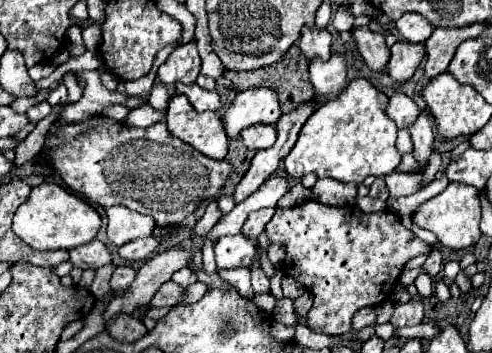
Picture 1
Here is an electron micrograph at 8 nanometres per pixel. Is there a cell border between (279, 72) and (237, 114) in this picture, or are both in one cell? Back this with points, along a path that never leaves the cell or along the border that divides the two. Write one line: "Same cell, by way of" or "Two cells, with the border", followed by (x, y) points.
Two cells, with the border (237, 92), (242, 92), (246, 91), (246, 89), (261, 86), (269, 87), (271, 90), (276, 90), (279, 97), (282, 115)

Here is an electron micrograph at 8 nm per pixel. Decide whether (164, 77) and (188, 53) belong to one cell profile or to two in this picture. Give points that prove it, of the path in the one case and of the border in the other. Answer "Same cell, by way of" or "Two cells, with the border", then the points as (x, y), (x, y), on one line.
Same cell, by way of (171, 61)

